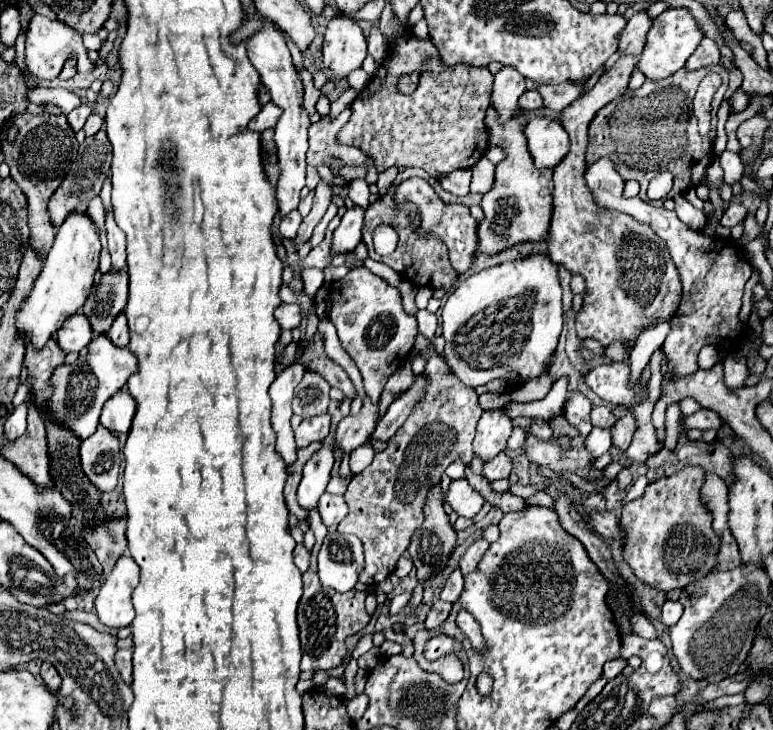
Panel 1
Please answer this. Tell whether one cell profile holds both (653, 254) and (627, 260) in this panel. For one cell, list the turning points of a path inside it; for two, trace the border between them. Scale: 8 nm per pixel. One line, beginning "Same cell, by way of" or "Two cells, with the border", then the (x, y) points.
Same cell, by way of (639, 253)

